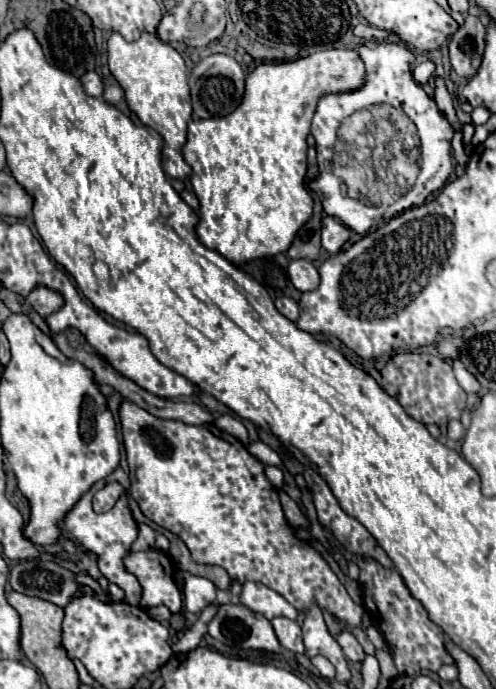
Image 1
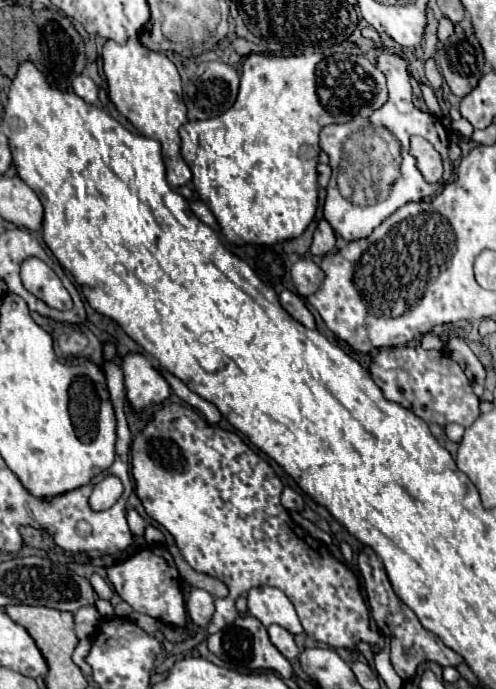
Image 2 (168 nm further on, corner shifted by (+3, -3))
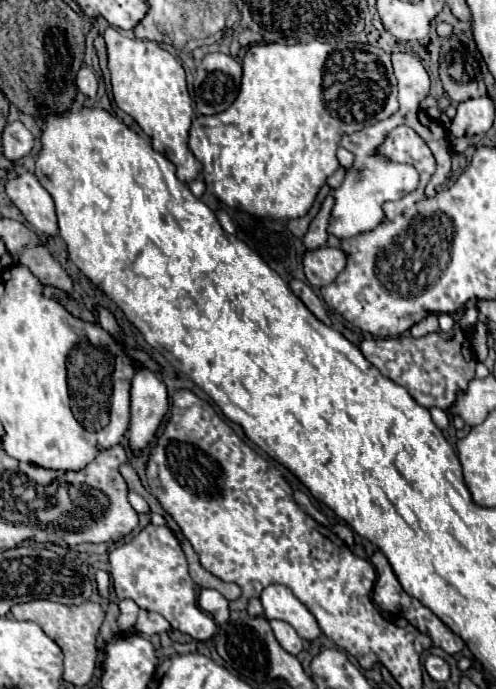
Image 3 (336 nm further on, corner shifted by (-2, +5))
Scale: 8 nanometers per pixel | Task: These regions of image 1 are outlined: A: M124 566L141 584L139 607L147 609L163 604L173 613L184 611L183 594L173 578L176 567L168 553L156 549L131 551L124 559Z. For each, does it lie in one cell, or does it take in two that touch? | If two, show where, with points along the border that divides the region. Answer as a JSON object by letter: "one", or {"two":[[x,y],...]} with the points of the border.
{"A":"one"}

